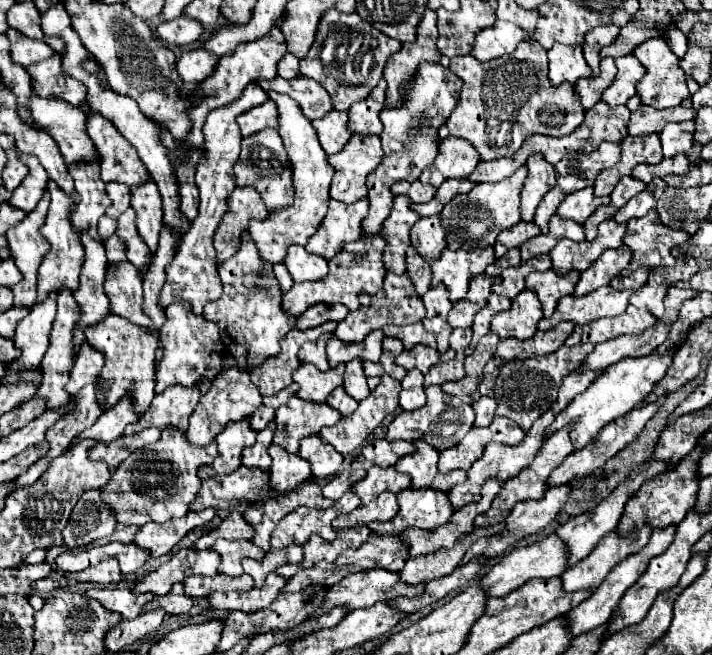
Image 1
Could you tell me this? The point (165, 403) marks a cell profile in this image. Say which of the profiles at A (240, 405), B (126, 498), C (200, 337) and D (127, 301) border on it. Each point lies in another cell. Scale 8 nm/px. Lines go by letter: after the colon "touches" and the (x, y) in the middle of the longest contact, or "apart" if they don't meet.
A: touches (192, 412)
B: touches (173, 425)
C: touches (184, 385)
D: apart

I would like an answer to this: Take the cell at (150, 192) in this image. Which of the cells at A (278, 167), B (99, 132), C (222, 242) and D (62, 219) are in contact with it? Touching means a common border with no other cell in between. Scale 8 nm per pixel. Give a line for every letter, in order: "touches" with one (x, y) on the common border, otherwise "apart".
A: apart
B: touches (139, 183)
C: apart
D: apart

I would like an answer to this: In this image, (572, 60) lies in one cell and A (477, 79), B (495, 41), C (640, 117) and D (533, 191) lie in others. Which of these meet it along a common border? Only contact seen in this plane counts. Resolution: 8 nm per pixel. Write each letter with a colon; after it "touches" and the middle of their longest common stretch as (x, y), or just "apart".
A: touches (548, 72)
B: apart
C: apart
D: apart

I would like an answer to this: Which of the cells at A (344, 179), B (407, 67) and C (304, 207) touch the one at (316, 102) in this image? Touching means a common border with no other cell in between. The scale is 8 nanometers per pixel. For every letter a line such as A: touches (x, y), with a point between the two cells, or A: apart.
A: apart
B: apart
C: touches (293, 100)

